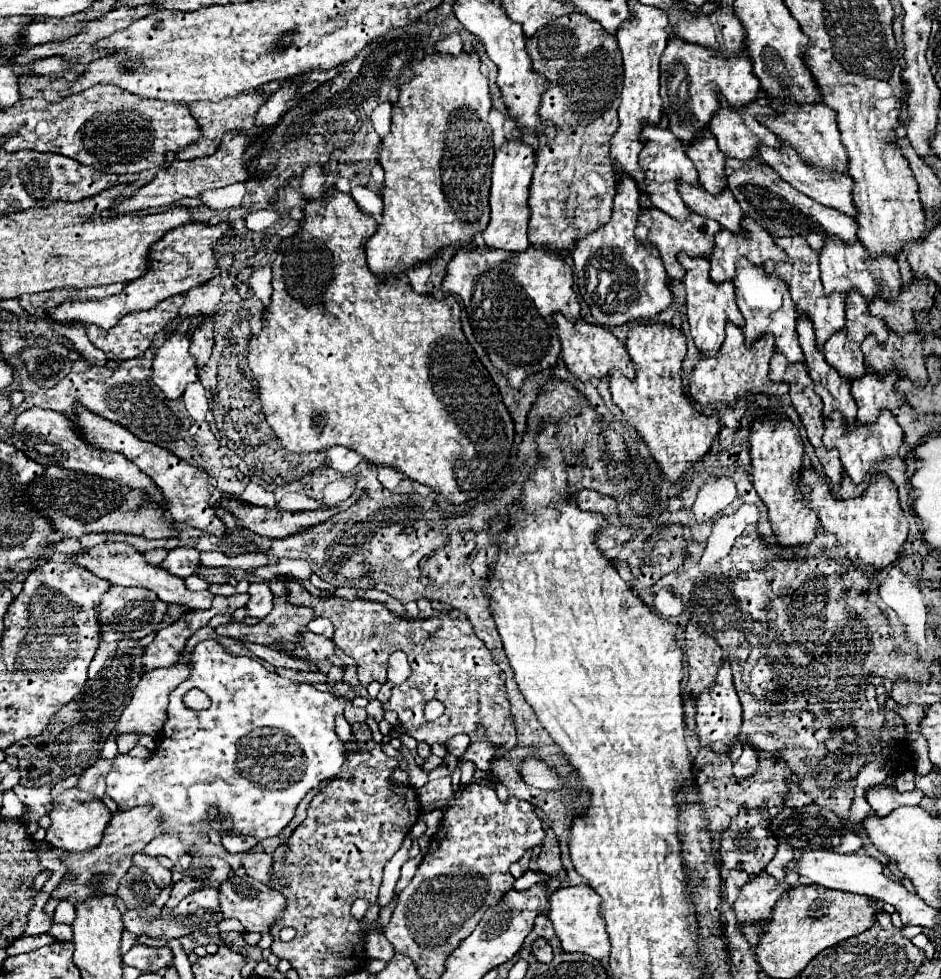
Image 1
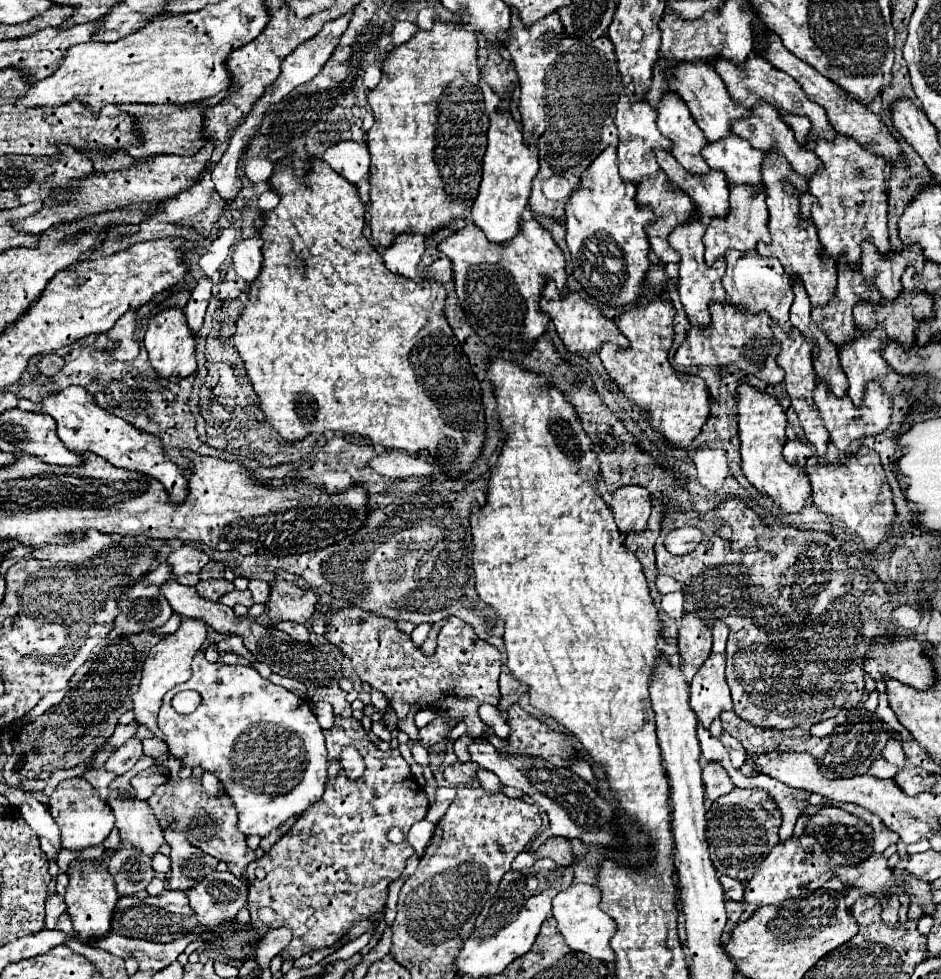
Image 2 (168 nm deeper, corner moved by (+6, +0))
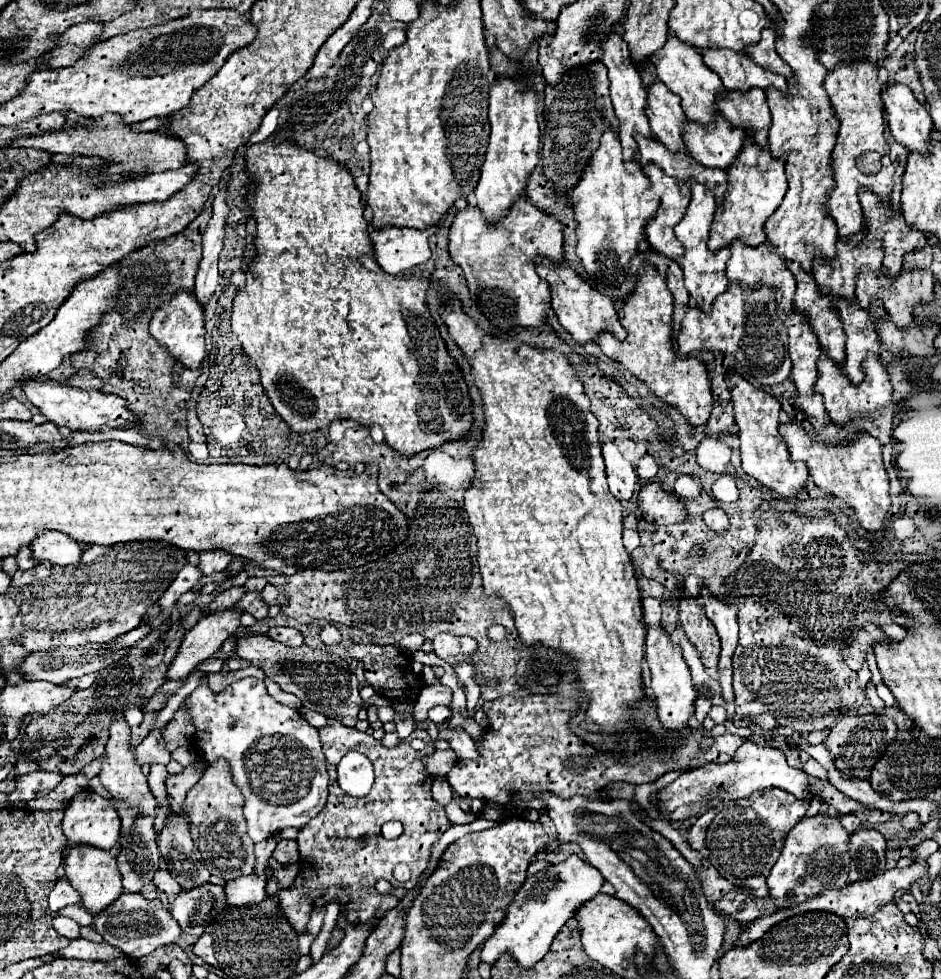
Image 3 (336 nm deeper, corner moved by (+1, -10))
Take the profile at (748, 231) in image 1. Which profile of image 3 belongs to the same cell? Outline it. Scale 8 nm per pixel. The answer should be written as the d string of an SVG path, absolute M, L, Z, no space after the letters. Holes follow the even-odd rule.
M746 132L744 148L740 150L736 164L728 168L728 188L724 192L724 204L718 204L710 228L710 242L708 242L710 250L716 252L736 238L748 242L750 246L762 244L764 224L768 216L772 216L772 212L780 206L780 200L784 200L784 192L786 192L784 160L776 160L776 156L768 152L768 146L760 148L756 140L752 140L752 134Z

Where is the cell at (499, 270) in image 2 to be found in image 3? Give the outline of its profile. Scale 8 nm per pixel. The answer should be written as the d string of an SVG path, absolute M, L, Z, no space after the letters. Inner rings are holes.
M520 196L508 210L508 216L490 228L478 206L466 206L454 216L448 250L450 258L464 270L468 288L480 288L474 298L490 324L510 330L514 326L538 326L546 320L546 310L550 308L550 284L540 280L532 258L538 254L548 256L554 262L564 258L562 226L556 216L538 210L528 196Z

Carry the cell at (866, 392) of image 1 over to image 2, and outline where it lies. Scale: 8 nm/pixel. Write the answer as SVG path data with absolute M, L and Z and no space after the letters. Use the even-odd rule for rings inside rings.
M857 330L857 336L851 344L843 346L839 352L839 360L843 366L843 372L849 378L849 398L855 406L863 402L863 394L867 390L867 384L883 382L887 376L887 362L881 358L881 334L879 330L871 336L865 336Z

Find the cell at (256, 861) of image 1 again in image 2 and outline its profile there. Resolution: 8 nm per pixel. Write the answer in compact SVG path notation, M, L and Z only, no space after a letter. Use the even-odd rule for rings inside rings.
M187 778L187 780L169 780L163 786L157 786L153 796L147 800L153 814L161 822L161 826L167 830L177 830L187 834L189 828L189 842L203 852L211 854L217 860L227 862L229 872L235 876L243 876L249 862L255 860L255 852L245 844L245 836L237 830L237 812L231 804L231 798L227 794L221 794L221 798L209 798L201 786L199 778ZM167 816L173 816L173 822L167 822Z

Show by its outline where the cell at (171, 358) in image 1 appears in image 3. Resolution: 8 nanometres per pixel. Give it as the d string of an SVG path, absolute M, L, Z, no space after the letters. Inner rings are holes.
M178 290L168 302L164 302L150 320L150 334L186 368L198 368L204 358L204 308L192 292Z

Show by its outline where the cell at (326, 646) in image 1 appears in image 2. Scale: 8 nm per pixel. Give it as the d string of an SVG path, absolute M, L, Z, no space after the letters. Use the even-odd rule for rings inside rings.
M279 622L279 624L275 624L273 628L287 632L287 634L289 634L293 640L297 640L297 642L309 642L309 632L307 632L307 626L305 626L305 624L297 624L297 622Z

